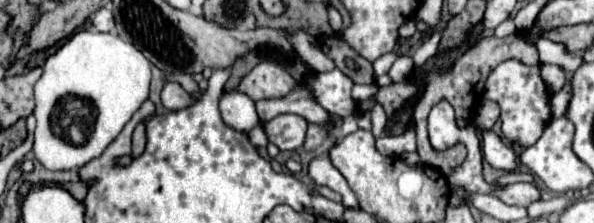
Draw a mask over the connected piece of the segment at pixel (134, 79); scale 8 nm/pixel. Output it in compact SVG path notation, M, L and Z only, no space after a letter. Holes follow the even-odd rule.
M94 30L76 32L56 54L44 64L44 74L34 86L36 96L36 132L34 132L34 154L46 170L72 170L82 168L90 160L104 154L104 150L116 140L132 114L148 98L150 88L150 62L140 50L124 42L118 34L104 34ZM66 96L90 98L96 104L96 122L86 144L74 146L64 138L56 136L50 126L50 114L54 104Z

